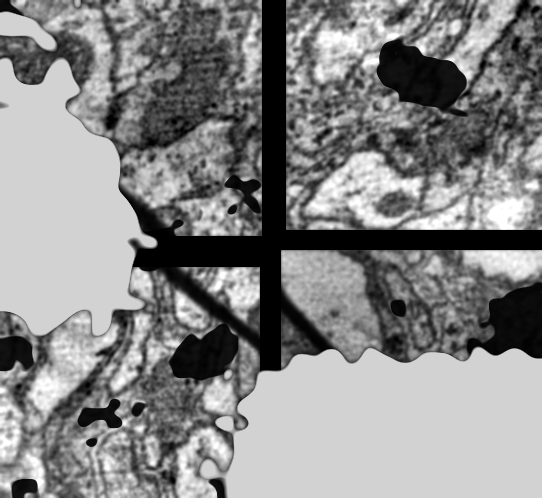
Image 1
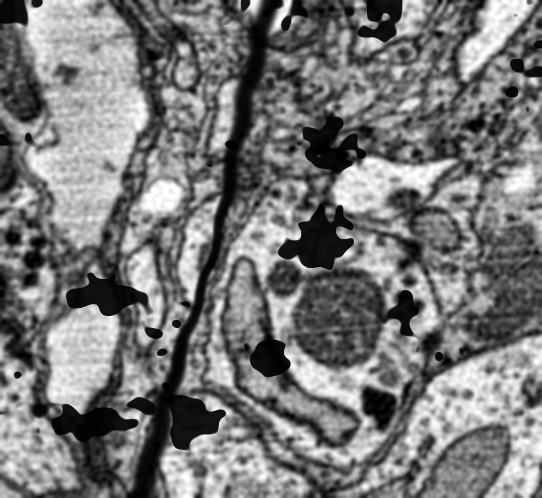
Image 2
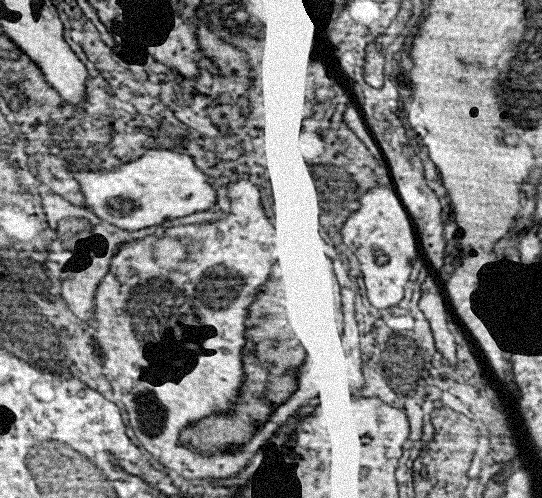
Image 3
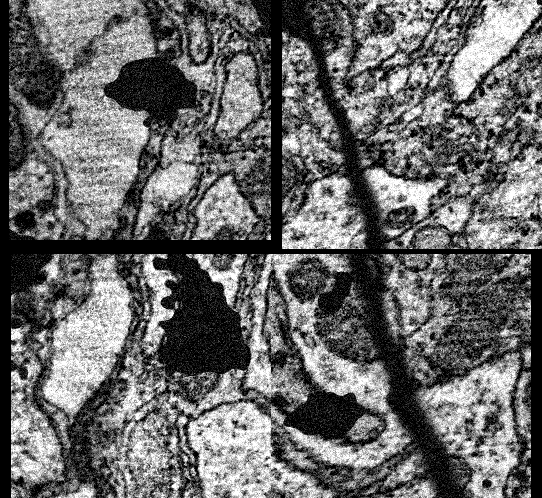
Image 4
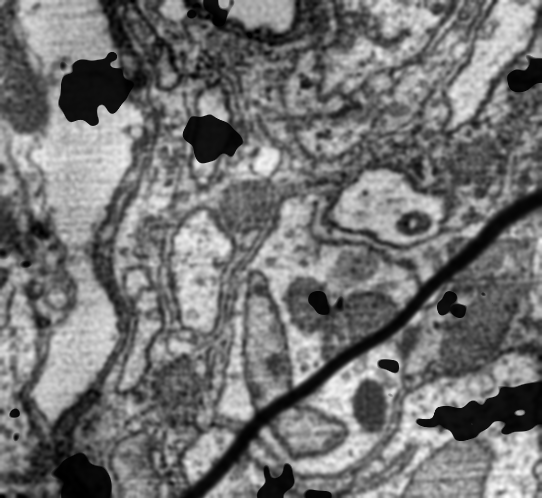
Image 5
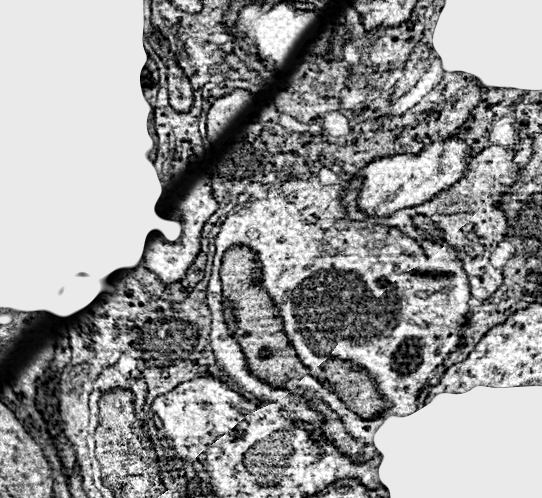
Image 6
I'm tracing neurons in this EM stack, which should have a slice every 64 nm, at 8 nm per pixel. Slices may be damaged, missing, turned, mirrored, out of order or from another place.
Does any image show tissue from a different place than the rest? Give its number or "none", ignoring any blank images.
none

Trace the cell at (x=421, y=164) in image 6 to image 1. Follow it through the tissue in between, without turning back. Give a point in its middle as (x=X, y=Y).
(x=363, y=189)

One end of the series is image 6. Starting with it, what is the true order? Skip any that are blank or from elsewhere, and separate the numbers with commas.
6, 2, 4, 3, 5, 1

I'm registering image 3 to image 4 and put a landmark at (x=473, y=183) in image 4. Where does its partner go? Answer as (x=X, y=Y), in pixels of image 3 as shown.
(x=35, y=172)

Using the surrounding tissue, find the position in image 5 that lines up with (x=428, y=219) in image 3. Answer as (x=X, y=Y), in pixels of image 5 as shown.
(x=135, y=225)

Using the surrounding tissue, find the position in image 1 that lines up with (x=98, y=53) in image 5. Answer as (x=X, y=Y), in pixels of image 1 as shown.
(x=359, y=311)

